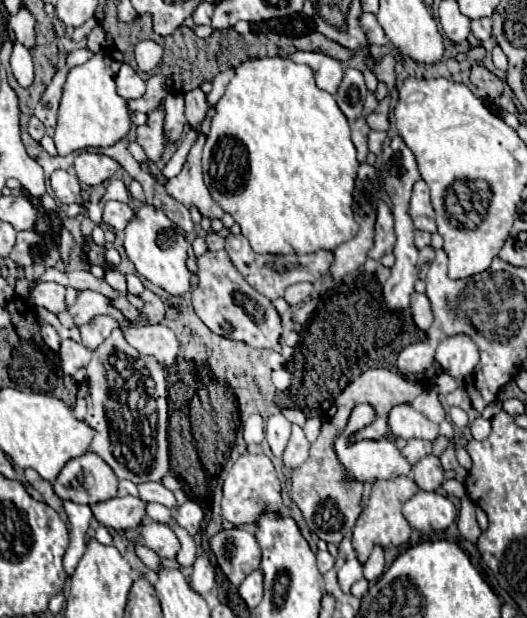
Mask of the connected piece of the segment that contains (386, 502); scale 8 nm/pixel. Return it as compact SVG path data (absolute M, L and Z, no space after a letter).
M397 477L397 479L377 479L377 483L373 483L371 489L371 497L363 509L363 513L359 515L357 523L353 528L352 544L357 551L357 557L361 563L367 561L367 557L371 555L375 545L381 547L389 547L389 545L403 545L409 541L411 535L411 525L407 523L407 519L401 513L401 505L419 491L417 483L411 477Z

